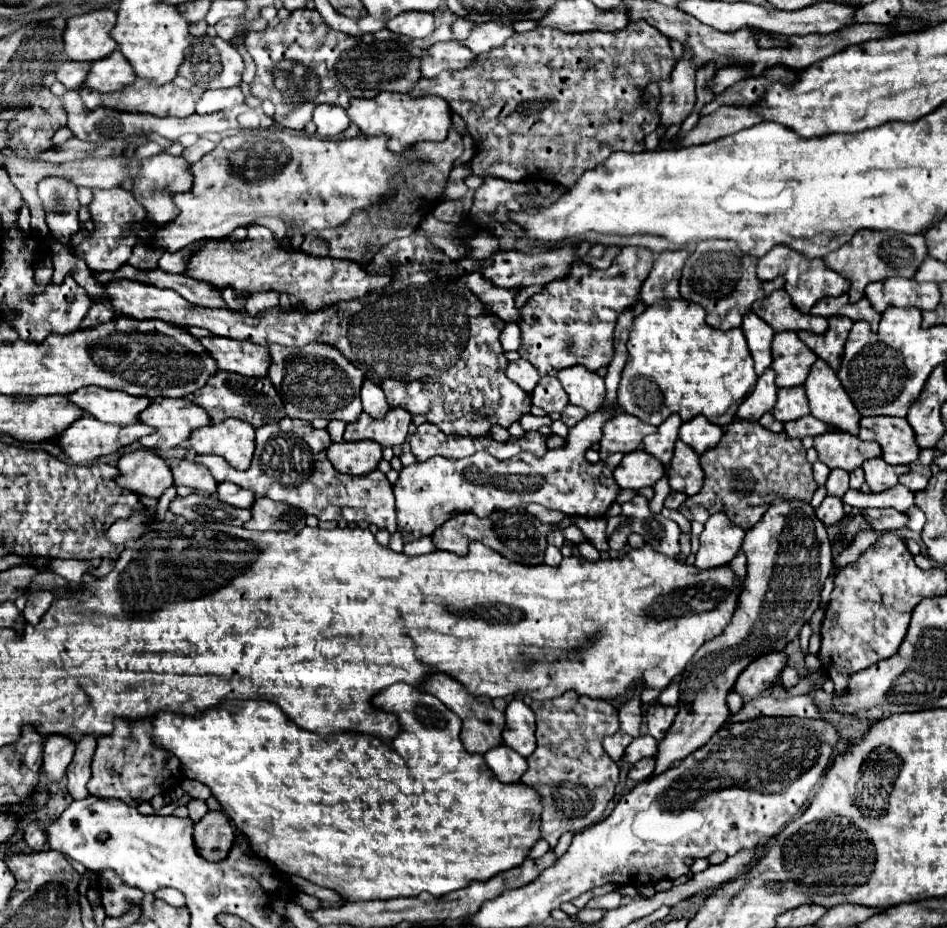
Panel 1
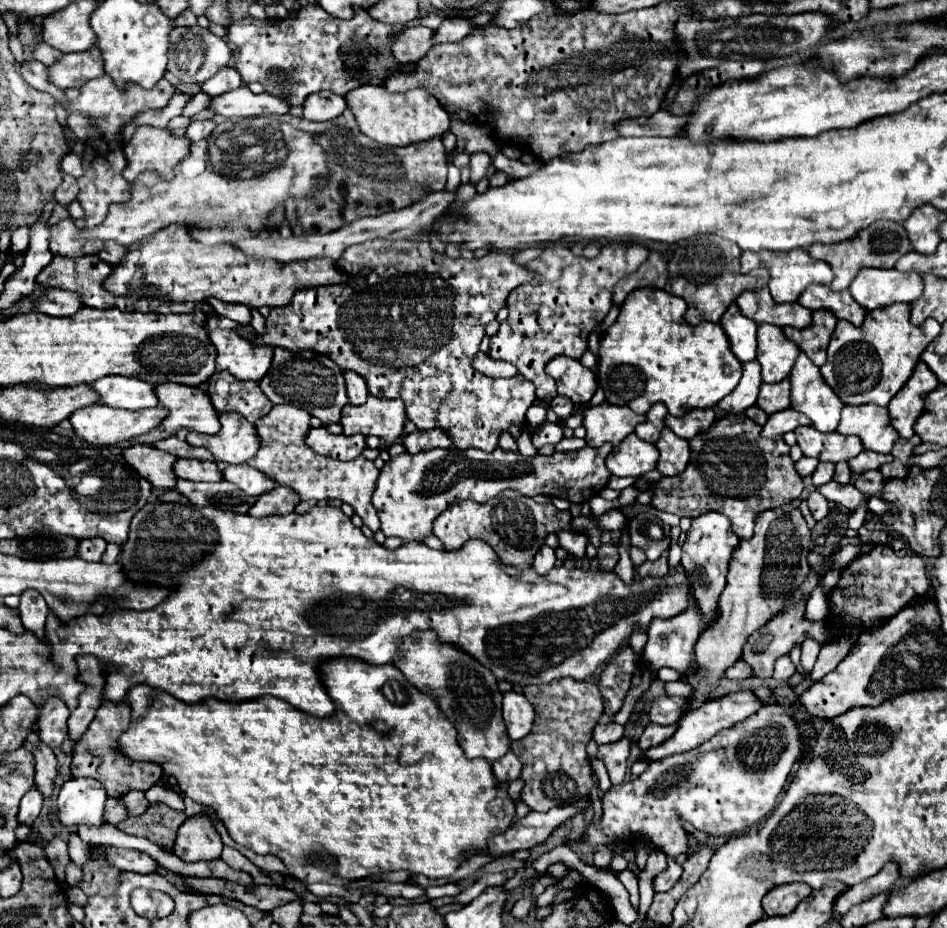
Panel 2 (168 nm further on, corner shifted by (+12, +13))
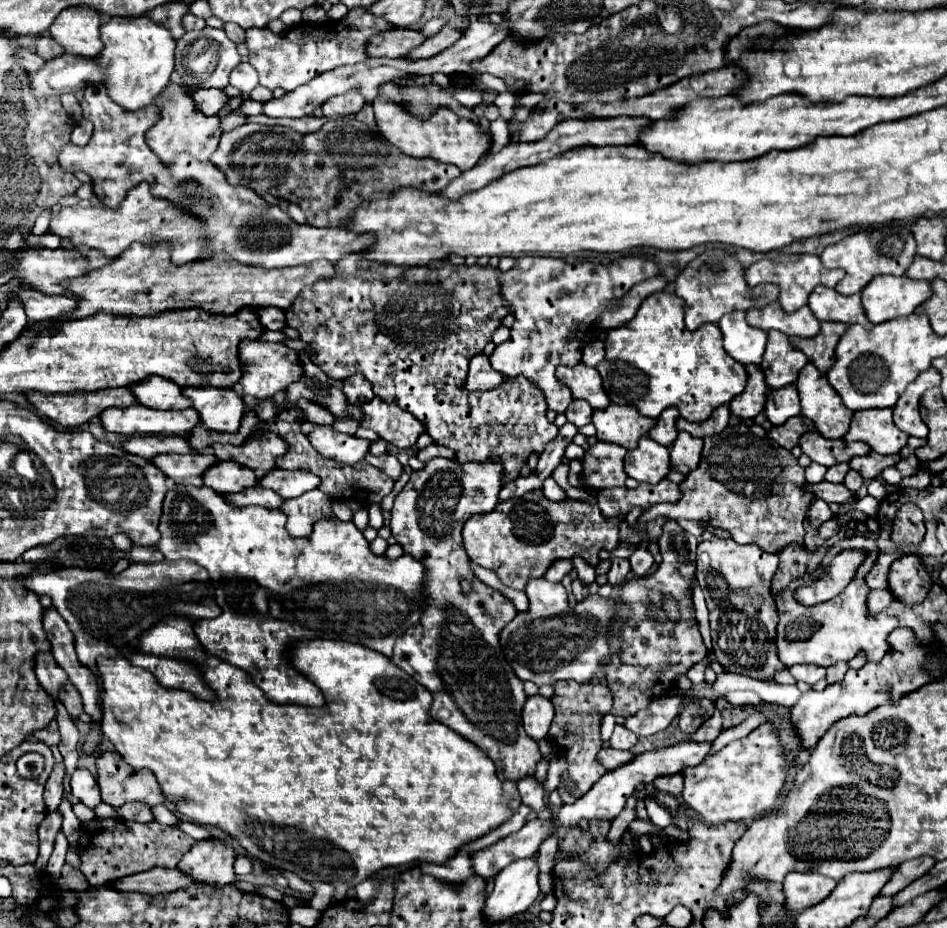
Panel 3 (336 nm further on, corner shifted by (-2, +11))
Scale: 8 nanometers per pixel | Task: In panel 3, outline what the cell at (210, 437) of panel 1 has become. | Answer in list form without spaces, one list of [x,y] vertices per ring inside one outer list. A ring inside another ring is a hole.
[[[265,432],[261,438],[247,440],[247,444],[243,444],[243,446],[215,444],[213,452],[219,460],[235,458],[235,462],[239,462],[251,470],[269,472],[275,468],[275,460],[287,452],[287,444],[275,432]]]

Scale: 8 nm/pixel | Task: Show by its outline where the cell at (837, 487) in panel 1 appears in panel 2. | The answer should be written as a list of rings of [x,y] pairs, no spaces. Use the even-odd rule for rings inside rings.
[[[819,462],[817,470],[813,472],[813,484],[819,488],[825,482],[831,482],[833,474],[835,474],[835,464],[831,464],[831,462]]]

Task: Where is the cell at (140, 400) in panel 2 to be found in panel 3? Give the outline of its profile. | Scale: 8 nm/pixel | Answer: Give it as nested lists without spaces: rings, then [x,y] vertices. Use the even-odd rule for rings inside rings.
[[[147,376],[147,380],[141,380],[139,384],[133,384],[131,390],[137,396],[137,400],[141,404],[149,406],[149,408],[185,410],[185,408],[193,406],[191,400],[187,400],[183,396],[183,388],[179,388],[171,380],[163,380],[163,376]]]

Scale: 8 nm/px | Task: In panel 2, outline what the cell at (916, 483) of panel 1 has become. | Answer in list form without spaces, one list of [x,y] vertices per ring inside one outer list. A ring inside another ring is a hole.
[[[893,460],[893,462],[881,466],[881,474],[885,478],[905,478],[907,476],[907,468],[899,460]]]

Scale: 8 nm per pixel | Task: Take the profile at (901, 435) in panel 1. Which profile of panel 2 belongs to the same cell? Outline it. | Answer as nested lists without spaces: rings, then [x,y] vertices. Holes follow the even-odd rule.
[[[877,404],[845,406],[841,412],[841,422],[837,432],[855,434],[861,438],[863,446],[873,452],[889,454],[899,434],[889,422],[889,410]]]

